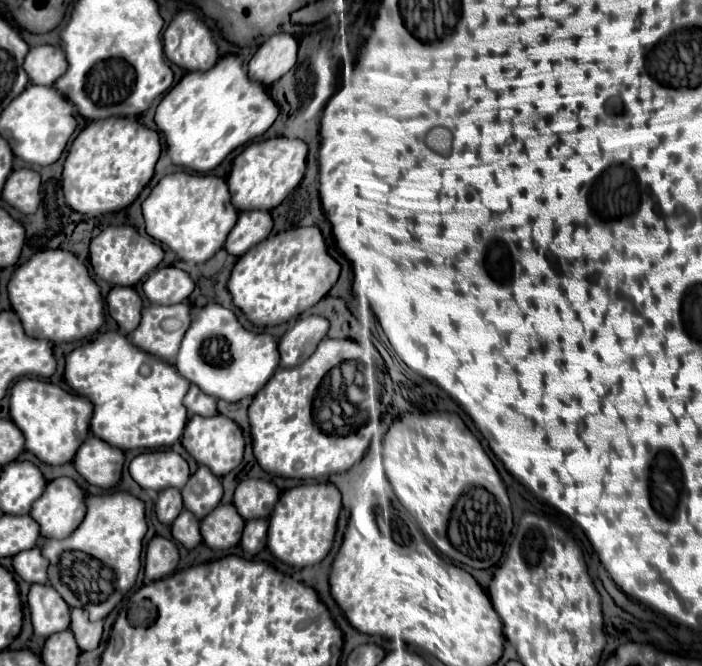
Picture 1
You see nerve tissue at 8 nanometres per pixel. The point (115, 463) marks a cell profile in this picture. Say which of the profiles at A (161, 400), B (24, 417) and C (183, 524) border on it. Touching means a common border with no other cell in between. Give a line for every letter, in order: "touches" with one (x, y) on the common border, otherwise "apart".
A: touches (107, 442)
B: touches (80, 447)
C: apart

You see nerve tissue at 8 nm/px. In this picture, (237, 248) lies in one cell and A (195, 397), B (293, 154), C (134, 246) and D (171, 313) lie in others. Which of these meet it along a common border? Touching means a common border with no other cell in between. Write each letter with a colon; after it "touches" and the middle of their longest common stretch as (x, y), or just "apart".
A: apart
B: touches (254, 209)
C: apart
D: apart

